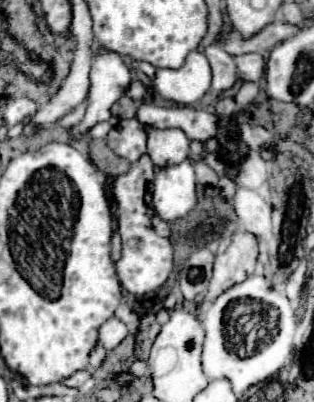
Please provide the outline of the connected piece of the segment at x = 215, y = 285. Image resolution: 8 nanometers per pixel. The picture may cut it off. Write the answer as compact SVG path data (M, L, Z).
M234 232L220 242L214 262L214 276L206 300L218 298L230 286L246 280L256 266L258 238L250 232Z

